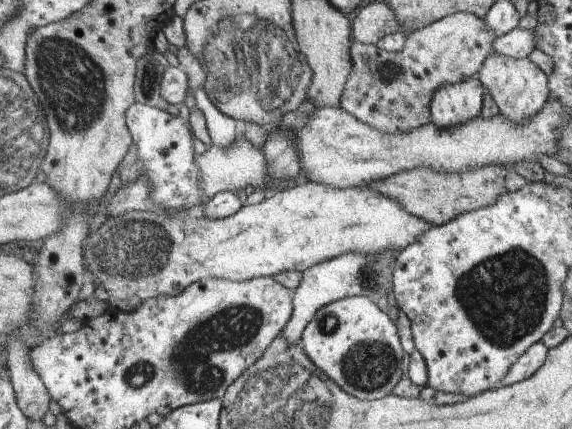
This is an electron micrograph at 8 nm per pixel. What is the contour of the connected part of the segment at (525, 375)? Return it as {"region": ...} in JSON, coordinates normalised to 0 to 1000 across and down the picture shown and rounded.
{"region":[[[948,795],[939,797],[897,851],[874,897],[892,900],[932,879],[955,848],[960,821],[958,807]]]}

